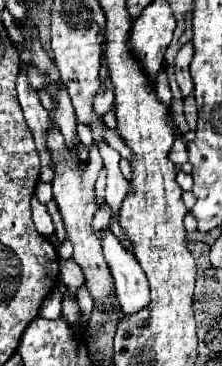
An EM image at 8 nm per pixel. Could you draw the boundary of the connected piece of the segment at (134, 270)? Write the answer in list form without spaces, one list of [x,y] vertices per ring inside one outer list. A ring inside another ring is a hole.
[[[104,229],[100,233],[100,241],[104,259],[116,281],[116,293],[122,305],[122,313],[140,311],[150,303],[148,279],[140,263],[128,249],[124,249],[124,245],[118,241],[118,237],[114,237],[110,229]]]

